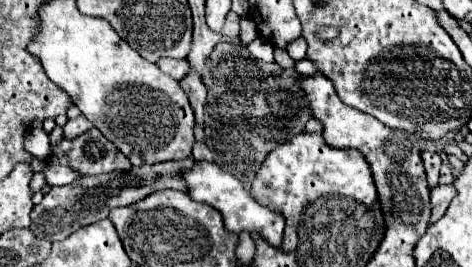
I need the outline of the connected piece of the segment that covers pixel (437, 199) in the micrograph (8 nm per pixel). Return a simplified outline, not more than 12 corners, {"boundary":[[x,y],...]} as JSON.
{"boundary":[[443,184],[431,190],[431,224],[445,214],[455,198],[455,186]]}

